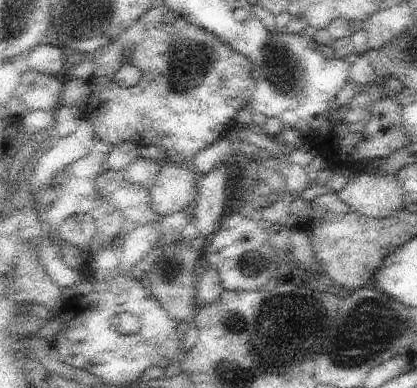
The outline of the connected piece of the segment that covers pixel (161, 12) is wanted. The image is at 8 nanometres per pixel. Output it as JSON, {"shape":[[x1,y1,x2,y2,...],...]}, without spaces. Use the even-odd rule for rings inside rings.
{"shape":[[157,2,138,22,135,22,128,30,124,31,114,42,108,43,94,58,96,70,91,76,90,82,93,86,92,92,88,97,86,106,83,108,82,116,94,127,96,136,100,141,106,141,112,146,123,142,135,142,140,146,156,145,165,150,166,156,163,162,174,163,176,165,188,166,190,170,195,170,195,160,197,154,206,150,212,143,219,141,225,133,236,126,236,116,238,112,248,105,255,93,255,82,252,76,251,62,244,56,239,55,232,47,222,42,216,35,210,34,206,29,194,26,189,23,182,15,174,12,164,2],[122,62,131,62,142,70,142,78,133,87,124,88,115,80,115,74]]}

